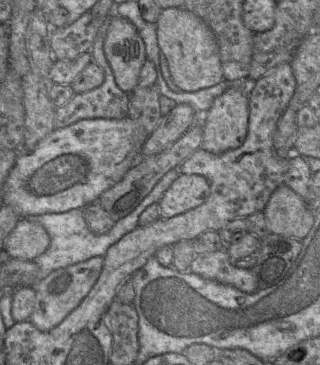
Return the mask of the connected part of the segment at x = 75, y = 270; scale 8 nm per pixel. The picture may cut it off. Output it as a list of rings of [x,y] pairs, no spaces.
[[[93,257],[65,268],[53,271],[33,287],[36,292],[34,310],[30,322],[40,331],[47,332],[59,325],[88,295],[98,280],[104,265],[103,257]]]

